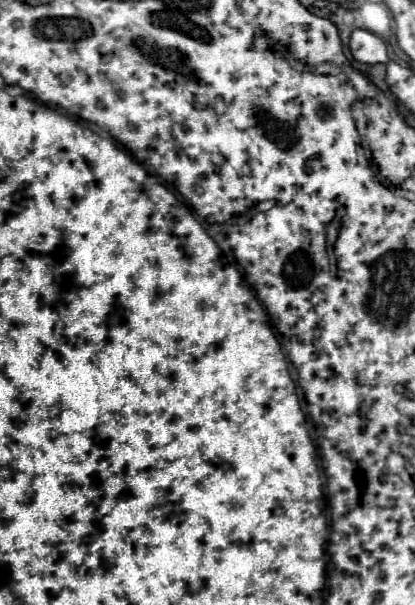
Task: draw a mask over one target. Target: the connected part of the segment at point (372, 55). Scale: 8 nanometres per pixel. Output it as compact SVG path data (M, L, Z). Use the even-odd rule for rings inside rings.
M356 29L350 39L350 51L356 61L376 65L376 63L388 63L388 53L386 53L386 43L364 29Z

